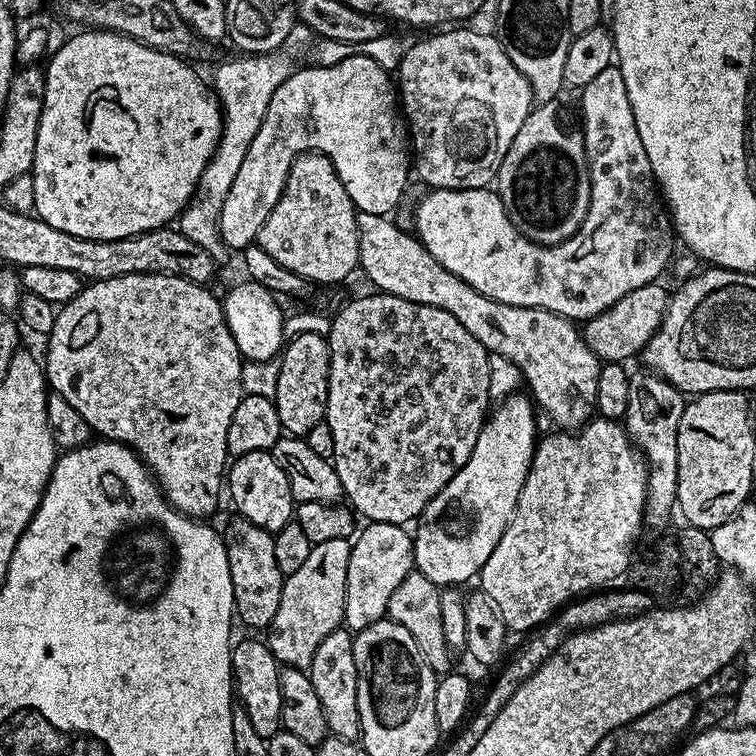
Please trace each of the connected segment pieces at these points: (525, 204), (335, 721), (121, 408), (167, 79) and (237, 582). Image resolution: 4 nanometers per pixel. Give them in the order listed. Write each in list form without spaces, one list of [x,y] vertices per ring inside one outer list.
[[[537,103],[533,107],[526,122],[522,122],[522,130],[514,134],[514,142],[510,142],[510,150],[506,150],[506,158],[502,158],[502,166],[494,181],[494,191],[500,197],[512,227],[536,244],[561,244],[573,236],[578,226],[582,226],[590,206],[590,178],[583,135],[560,125],[556,107],[555,103]]]
[[[344,626],[326,634],[326,638],[322,638],[322,646],[314,650],[314,662],[306,671],[310,682],[314,682],[318,702],[322,702],[322,714],[326,714],[329,733],[338,738],[359,741],[362,718],[358,718],[358,670],[354,666],[352,638],[353,633]]]
[[[134,274],[109,280],[93,280],[87,286],[81,287],[79,294],[57,311],[54,326],[47,333],[48,360],[43,361],[48,388],[55,395],[66,398],[66,402],[70,402],[70,406],[74,406],[74,410],[78,410],[78,414],[86,418],[93,433],[99,434],[105,440],[128,445],[144,461],[169,504],[193,518],[208,518],[220,504],[220,492],[222,496],[222,489],[226,484],[226,465],[230,460],[226,434],[230,430],[230,418],[234,418],[234,410],[242,395],[242,357],[227,328],[221,301],[215,300],[208,291],[205,285],[195,284],[181,276],[162,274]]]
[[[80,30],[77,36],[72,36],[56,53],[52,56],[52,61],[46,64],[44,77],[46,78],[46,94],[44,95],[44,105],[42,106],[42,118],[38,122],[38,146],[34,146],[34,166],[30,173],[30,181],[32,180],[32,200],[36,203],[34,209],[35,215],[39,219],[44,220],[50,226],[54,226],[54,230],[62,230],[66,234],[74,234],[78,238],[90,238],[91,240],[117,240],[118,238],[130,238],[137,236],[143,232],[149,232],[155,228],[162,228],[171,225],[173,221],[179,217],[184,211],[184,207],[188,205],[188,201],[192,199],[192,195],[196,193],[202,174],[206,170],[208,163],[215,155],[216,149],[220,147],[220,135],[224,133],[224,114],[220,106],[219,99],[210,91],[206,85],[200,81],[200,76],[187,64],[187,59],[181,58],[174,52],[159,52],[157,48],[151,48],[145,44],[140,44],[136,40],[130,39],[128,36],[119,36],[116,32],[102,32],[99,30]]]
[[[235,518],[228,524],[228,529],[223,529],[226,558],[230,562],[230,582],[234,586],[234,612],[248,628],[267,629],[271,624],[274,614],[278,614],[278,602],[282,598],[282,586],[286,576],[278,566],[278,558],[274,558],[275,535],[262,526],[254,526],[254,522],[243,518]]]

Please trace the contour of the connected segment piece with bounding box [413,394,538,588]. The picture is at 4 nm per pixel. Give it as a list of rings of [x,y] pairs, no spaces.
[[[520,395],[507,396],[495,405],[496,413],[494,408],[485,419],[466,466],[458,470],[417,519],[414,566],[437,587],[460,586],[479,575],[517,506],[538,443],[537,409],[527,395]]]

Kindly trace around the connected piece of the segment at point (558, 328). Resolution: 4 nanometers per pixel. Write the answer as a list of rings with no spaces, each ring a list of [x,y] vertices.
[[[365,212],[357,215],[358,248],[360,250],[359,271],[368,275],[371,286],[377,292],[388,292],[391,296],[406,298],[410,302],[418,302],[426,306],[434,306],[438,310],[446,310],[446,314],[454,314],[489,354],[505,356],[520,371],[523,383],[528,384],[527,391],[534,401],[535,407],[553,420],[555,427],[560,430],[579,430],[593,419],[596,412],[596,395],[598,394],[598,374],[602,361],[586,346],[584,333],[573,321],[565,316],[554,314],[541,308],[523,308],[510,306],[506,302],[494,302],[486,298],[486,294],[478,294],[474,286],[462,282],[446,266],[442,266],[426,250],[424,243],[411,231],[403,232],[388,216],[375,216]]]

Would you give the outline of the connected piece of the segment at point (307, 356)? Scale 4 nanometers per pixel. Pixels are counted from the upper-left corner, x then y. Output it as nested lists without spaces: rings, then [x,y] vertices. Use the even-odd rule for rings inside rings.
[[[298,333],[284,344],[278,361],[280,369],[274,399],[281,429],[293,436],[307,437],[314,426],[323,424],[326,420],[330,374],[328,341],[318,333]]]

